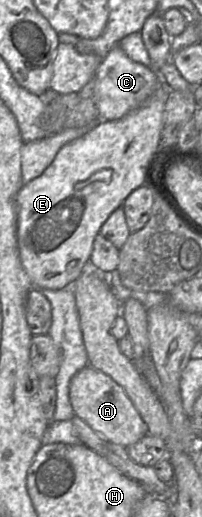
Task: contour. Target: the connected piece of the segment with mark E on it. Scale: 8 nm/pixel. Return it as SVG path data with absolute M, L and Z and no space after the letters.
M160 82L155 92L137 109L113 121L97 121L85 135L67 143L53 162L37 178L17 193L17 244L21 264L33 288L60 290L75 281L89 268L94 239L103 223L135 189L147 183L160 153L163 113L170 87Z

